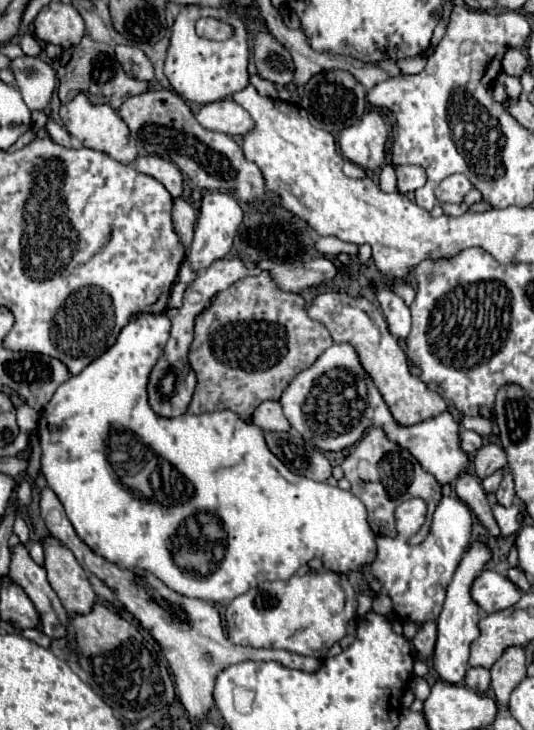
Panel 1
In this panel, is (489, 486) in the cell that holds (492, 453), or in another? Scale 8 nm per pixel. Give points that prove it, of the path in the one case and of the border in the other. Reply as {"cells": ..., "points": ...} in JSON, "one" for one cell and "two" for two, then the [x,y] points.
{"cells":"two","points":[[480,481],[484,480],[486,477],[488,477],[488,475],[493,475],[494,471],[497,471],[498,469],[507,466]]}

